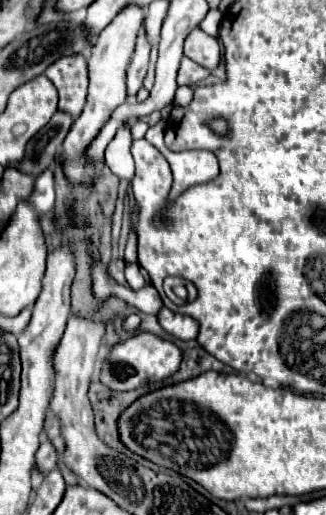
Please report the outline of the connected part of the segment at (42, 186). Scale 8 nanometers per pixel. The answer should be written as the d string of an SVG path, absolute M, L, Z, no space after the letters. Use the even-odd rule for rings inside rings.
M45 170L41 178L35 180L35 192L27 198L37 214L43 214L55 206L55 190L53 190L53 170Z

